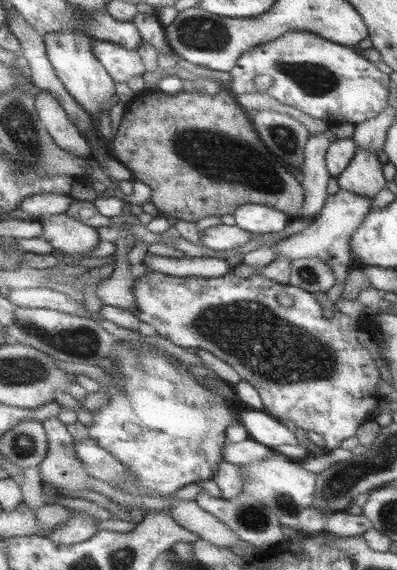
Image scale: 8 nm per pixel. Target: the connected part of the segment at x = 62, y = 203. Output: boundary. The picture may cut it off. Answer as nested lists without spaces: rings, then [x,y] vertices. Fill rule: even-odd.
[[[42,193],[28,196],[19,209],[28,213],[30,219],[65,214],[75,199],[66,193]]]

